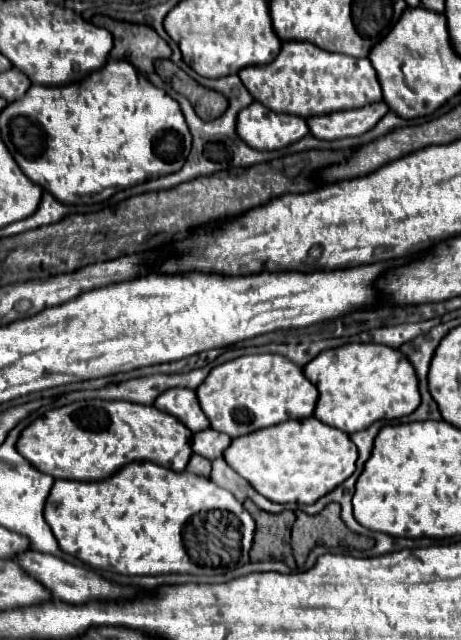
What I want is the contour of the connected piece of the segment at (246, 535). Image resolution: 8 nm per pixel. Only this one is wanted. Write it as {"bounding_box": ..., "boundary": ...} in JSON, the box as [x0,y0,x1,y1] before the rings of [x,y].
{"bounding_box":[45,462,255,576],"boundary":[[[131,462],[99,482],[55,480],[47,502],[45,520],[59,548],[97,570],[113,570],[125,576],[143,574],[225,574],[249,562],[255,522],[235,496],[197,474],[173,472],[153,462]]]}

